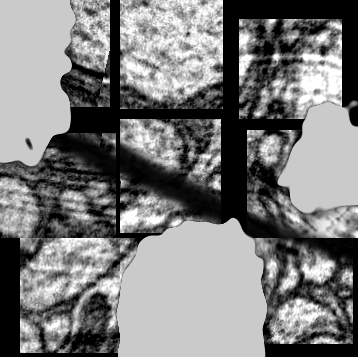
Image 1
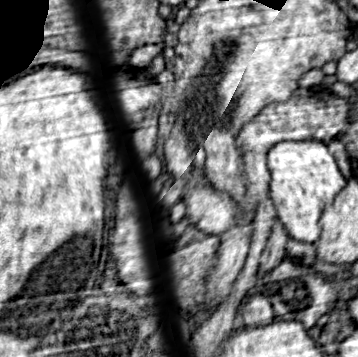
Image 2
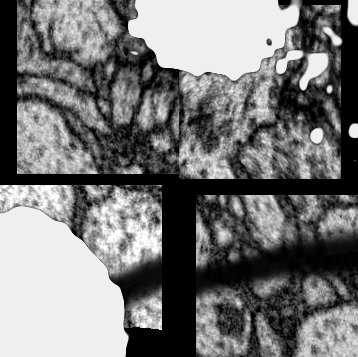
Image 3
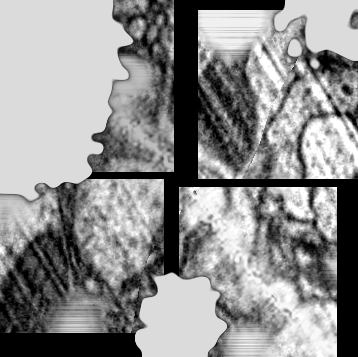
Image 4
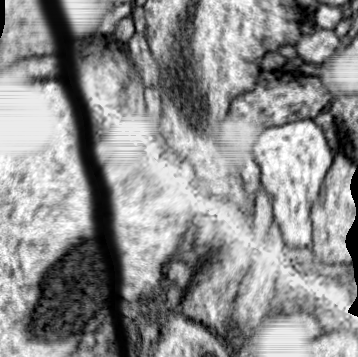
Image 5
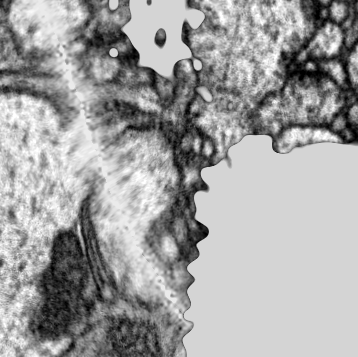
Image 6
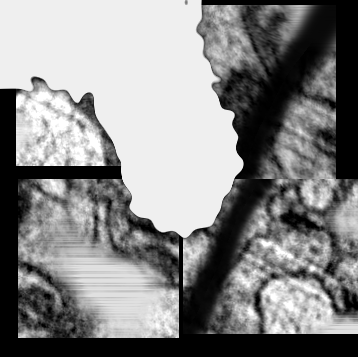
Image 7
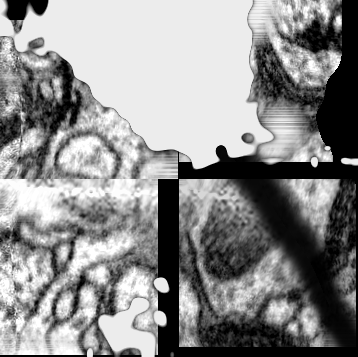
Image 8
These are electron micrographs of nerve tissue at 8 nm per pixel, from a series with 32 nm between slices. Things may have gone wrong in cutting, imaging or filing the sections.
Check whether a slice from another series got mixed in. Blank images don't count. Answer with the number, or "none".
8

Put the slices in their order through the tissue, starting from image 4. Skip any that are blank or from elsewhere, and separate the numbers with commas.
4, 7, 2, 5, 3, 6, 1

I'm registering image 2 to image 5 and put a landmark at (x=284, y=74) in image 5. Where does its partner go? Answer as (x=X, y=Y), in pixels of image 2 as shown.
(x=317, y=92)

